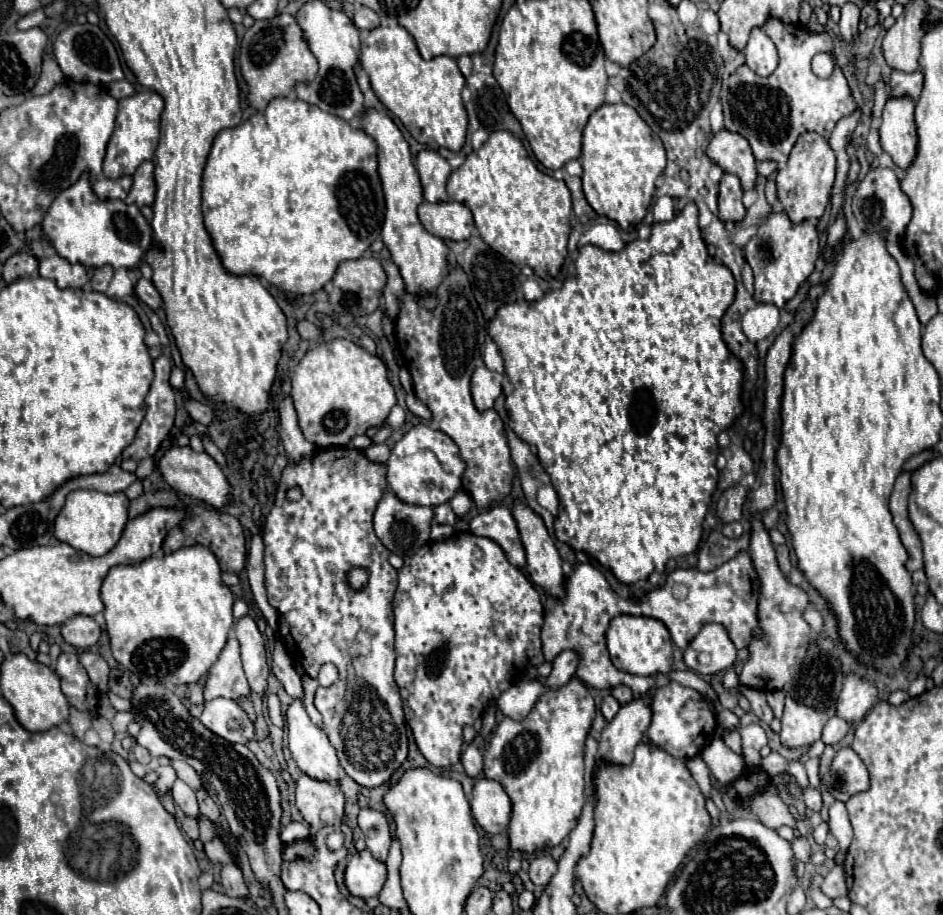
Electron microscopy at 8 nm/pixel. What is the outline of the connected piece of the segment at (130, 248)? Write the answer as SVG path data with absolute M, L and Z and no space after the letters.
M84 173L76 185L68 187L54 199L42 221L42 229L60 257L84 267L110 265L114 269L138 269L154 243L148 221L146 235L142 235L138 225L130 219L128 205L124 201L100 201L94 195L88 173Z

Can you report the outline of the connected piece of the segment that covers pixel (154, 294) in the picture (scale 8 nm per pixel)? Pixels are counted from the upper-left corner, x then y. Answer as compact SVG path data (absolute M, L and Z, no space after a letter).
M140 279L140 281L138 281L138 285L136 285L136 295L138 295L150 309L154 309L154 311L158 311L158 309L162 307L162 297L160 297L160 293L158 293L156 287L154 287L150 281L146 281L146 279Z

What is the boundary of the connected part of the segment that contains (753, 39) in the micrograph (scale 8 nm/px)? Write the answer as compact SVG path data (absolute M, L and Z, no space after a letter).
M758 27L752 29L748 45L744 49L744 55L746 55L746 65L752 71L756 71L758 75L762 75L762 77L770 75L776 69L776 65L778 65L778 53L776 53L774 43Z

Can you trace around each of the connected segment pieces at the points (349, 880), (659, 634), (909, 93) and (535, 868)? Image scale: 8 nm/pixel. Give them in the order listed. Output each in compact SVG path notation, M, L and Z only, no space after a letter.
M368 849L356 853L346 867L346 887L352 895L368 899L376 897L386 881L386 863L378 861Z
M618 615L612 619L608 633L606 633L608 651L616 669L632 673L632 675L658 675L670 673L672 669L672 639L662 625L662 621L652 617L634 617L634 615Z
M892 71L890 77L890 89L892 89L892 97L910 97L912 101L918 101L920 93L922 93L922 73L900 73L900 71Z
M540 855L530 861L530 879L534 885L538 887L548 885L554 873L556 873L556 861L550 855Z

